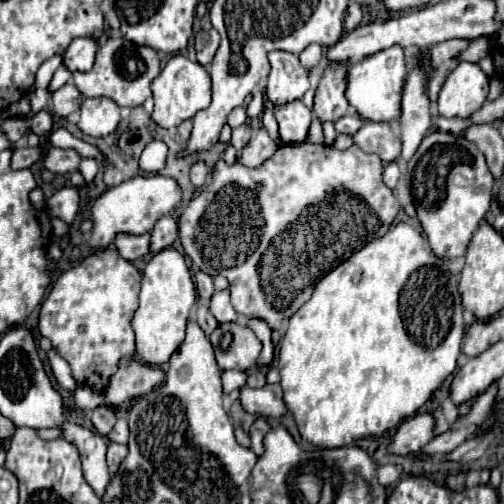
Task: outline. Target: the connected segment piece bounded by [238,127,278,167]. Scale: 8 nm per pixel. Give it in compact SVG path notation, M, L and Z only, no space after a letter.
M262 127L262 129L250 139L250 143L238 153L238 155L240 155L240 163L244 163L246 167L258 167L258 165L262 165L266 159L270 159L276 149L278 149L278 145L268 137L266 129Z

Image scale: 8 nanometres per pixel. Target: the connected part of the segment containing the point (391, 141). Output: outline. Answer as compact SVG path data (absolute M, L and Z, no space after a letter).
M364 121L352 139L364 153L374 153L384 163L390 163L400 155L400 141L388 123Z

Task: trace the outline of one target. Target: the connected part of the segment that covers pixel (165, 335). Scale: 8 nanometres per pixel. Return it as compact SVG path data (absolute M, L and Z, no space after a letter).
M164 249L156 253L144 273L140 289L140 307L134 313L132 329L136 333L136 355L150 365L162 365L170 359L176 347L184 341L186 323L196 305L196 287L184 255L176 249Z

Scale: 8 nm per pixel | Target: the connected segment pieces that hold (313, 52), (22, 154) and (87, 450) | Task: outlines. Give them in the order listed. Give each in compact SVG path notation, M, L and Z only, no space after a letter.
M318 43L308 45L308 47L300 53L300 61L304 63L304 67L306 67L306 69L316 67L316 65L318 65L318 61L320 61L320 57L322 57L322 47L320 47Z
M16 147L12 155L12 169L24 169L32 167L40 159L40 149L38 147Z
M64 423L62 427L64 439L70 443L76 443L80 455L82 455L82 469L84 479L90 483L90 487L96 491L96 495L104 495L106 485L110 483L110 473L106 467L106 439L90 429L84 429L76 423Z

